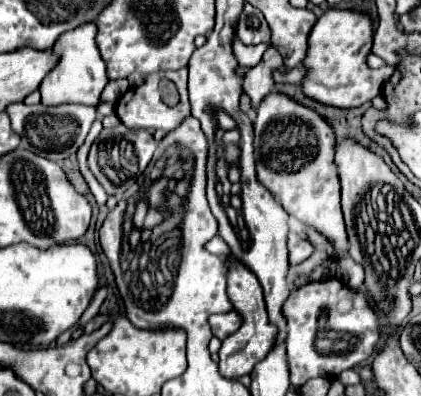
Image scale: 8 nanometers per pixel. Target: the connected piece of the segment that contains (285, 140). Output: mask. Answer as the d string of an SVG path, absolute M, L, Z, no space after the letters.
M269 93L259 107L255 109L255 119L253 119L253 131L255 131L255 165L257 165L257 179L261 185L265 185L283 205L283 209L295 217L297 221L315 227L317 231L323 231L335 247L339 247L337 259L343 259L347 255L347 235L345 235L345 223L343 223L343 213L341 213L341 185L339 185L339 175L335 167L335 131L329 125L329 121L319 115L317 111L297 103L285 93Z

